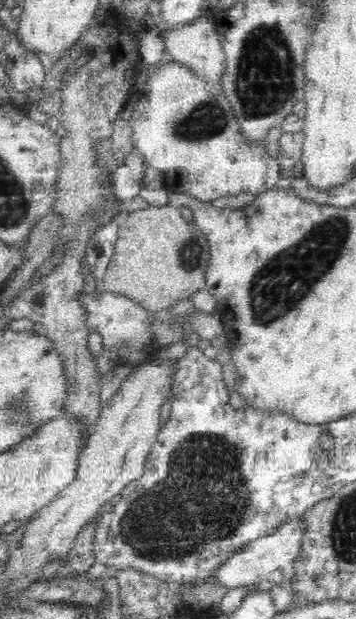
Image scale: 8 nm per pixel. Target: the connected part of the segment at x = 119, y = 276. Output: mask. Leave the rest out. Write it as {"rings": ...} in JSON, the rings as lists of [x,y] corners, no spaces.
{"rings":[[[169,203],[162,207],[148,206],[129,213],[118,226],[114,255],[104,275],[101,290],[126,296],[150,313],[165,313],[174,303],[190,298],[206,285],[206,267],[210,259],[208,238],[194,221],[186,221],[178,208]]]}

